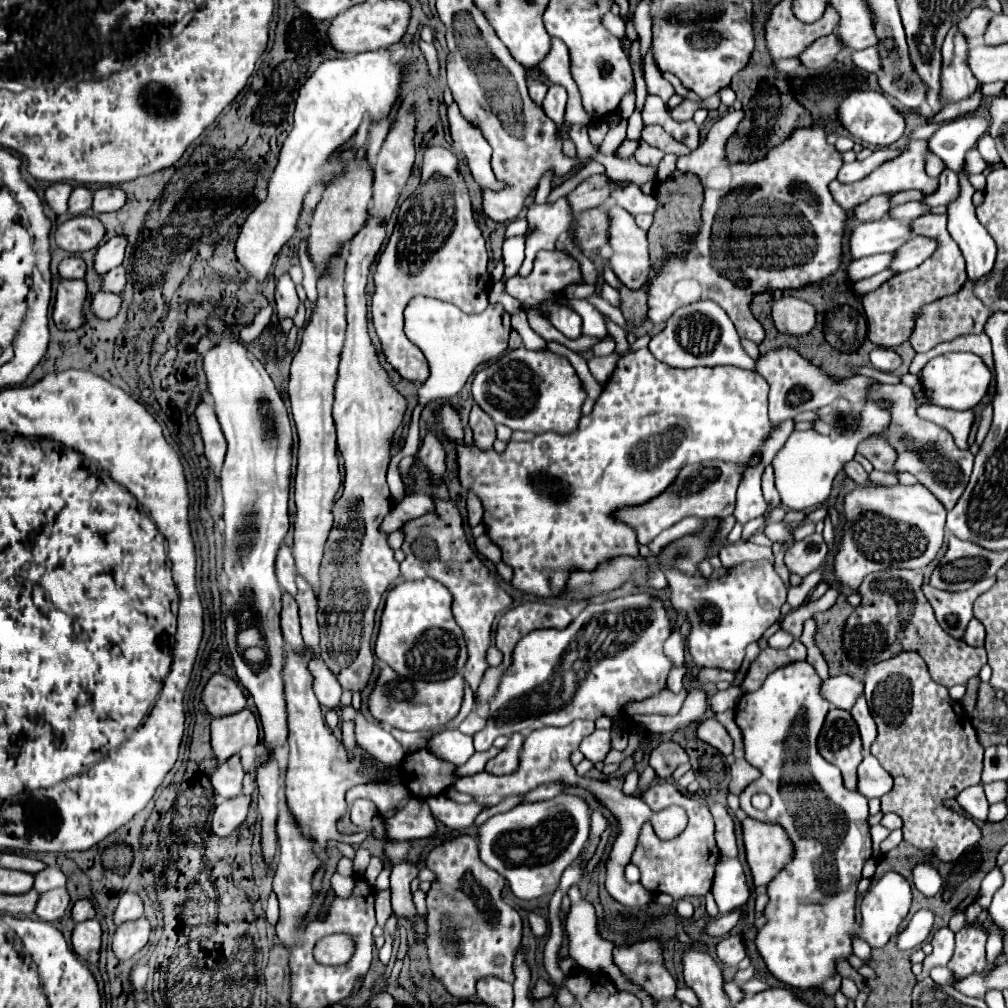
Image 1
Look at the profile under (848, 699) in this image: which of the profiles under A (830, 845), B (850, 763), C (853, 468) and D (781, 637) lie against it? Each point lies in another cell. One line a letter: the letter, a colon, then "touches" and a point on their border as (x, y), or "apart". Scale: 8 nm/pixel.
A: touches (822, 694)
B: touches (840, 708)
C: apart
D: apart

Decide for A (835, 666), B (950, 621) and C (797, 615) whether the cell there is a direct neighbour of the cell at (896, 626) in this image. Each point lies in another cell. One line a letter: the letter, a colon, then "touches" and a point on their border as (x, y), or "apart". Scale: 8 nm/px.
A: touches (844, 647)
B: touches (934, 614)
C: apart

